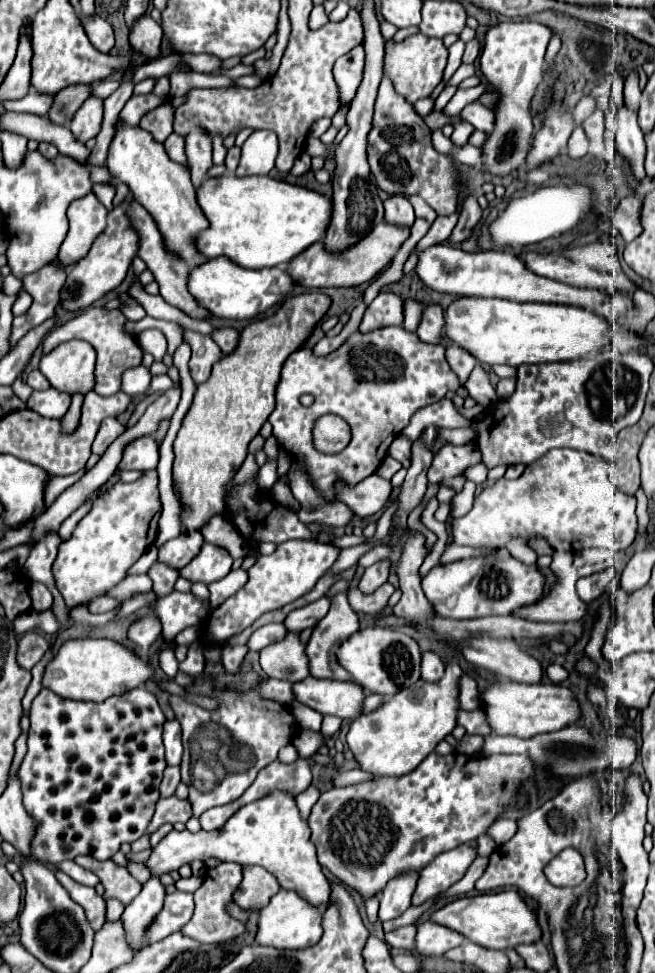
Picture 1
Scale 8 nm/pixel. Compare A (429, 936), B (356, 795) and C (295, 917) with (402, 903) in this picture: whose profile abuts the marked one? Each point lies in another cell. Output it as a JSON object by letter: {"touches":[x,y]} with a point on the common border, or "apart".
{"A":"apart","B":{"touches":[397,875]},"C":"apart"}

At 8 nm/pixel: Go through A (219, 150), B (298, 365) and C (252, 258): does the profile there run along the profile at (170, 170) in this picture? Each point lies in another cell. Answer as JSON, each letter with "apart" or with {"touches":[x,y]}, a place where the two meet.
{"A":"apart","B":"apart","C":{"touches":[205,229]}}

